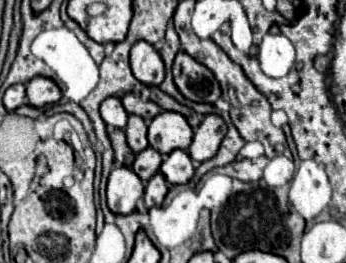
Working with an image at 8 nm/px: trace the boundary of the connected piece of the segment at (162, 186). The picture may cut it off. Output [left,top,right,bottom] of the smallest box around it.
[145,172,169,208]

